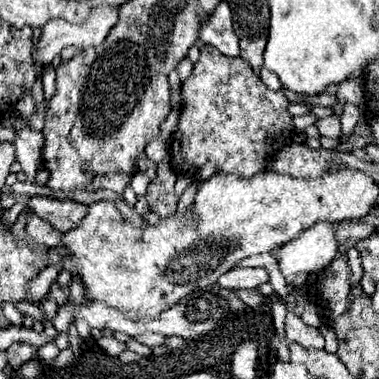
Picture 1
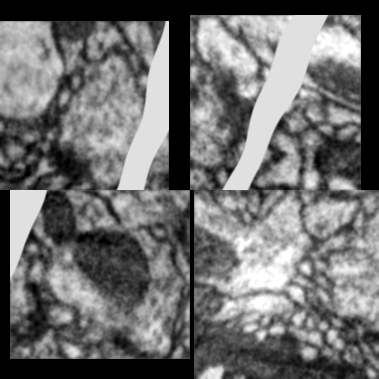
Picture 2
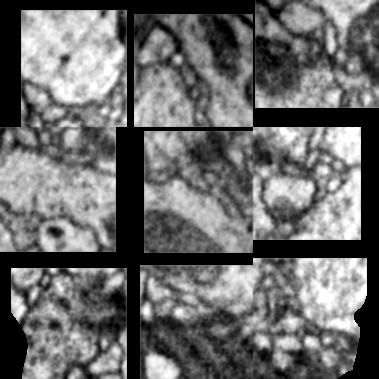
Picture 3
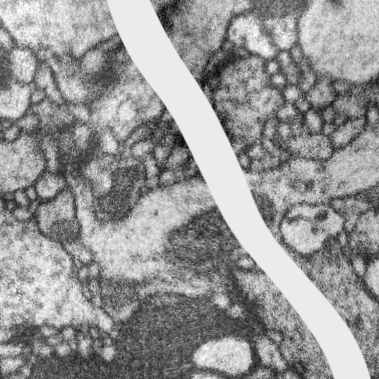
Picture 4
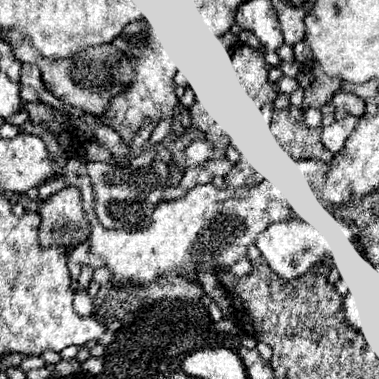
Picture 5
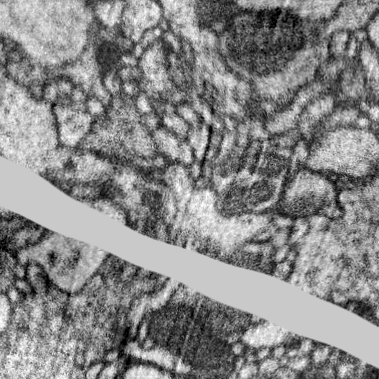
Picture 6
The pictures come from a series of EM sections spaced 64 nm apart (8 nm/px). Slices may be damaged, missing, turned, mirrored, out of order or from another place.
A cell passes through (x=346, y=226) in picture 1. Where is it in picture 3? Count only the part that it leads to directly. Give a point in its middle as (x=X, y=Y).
(x=23, y=227)

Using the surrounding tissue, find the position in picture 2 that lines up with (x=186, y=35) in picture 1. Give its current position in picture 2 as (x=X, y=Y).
(x=143, y=40)

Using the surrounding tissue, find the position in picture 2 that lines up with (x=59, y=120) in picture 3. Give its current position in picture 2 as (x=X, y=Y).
(x=3, y=139)

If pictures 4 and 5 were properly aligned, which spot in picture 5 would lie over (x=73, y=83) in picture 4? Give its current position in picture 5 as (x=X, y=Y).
(x=66, y=81)

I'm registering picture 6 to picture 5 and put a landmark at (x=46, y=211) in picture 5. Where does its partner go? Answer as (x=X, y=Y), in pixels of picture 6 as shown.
(x=332, y=189)

